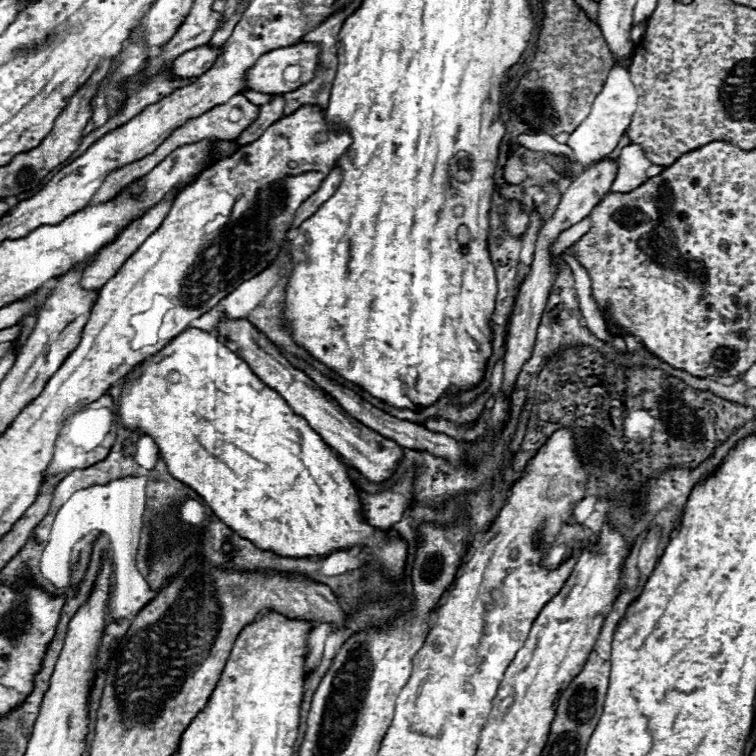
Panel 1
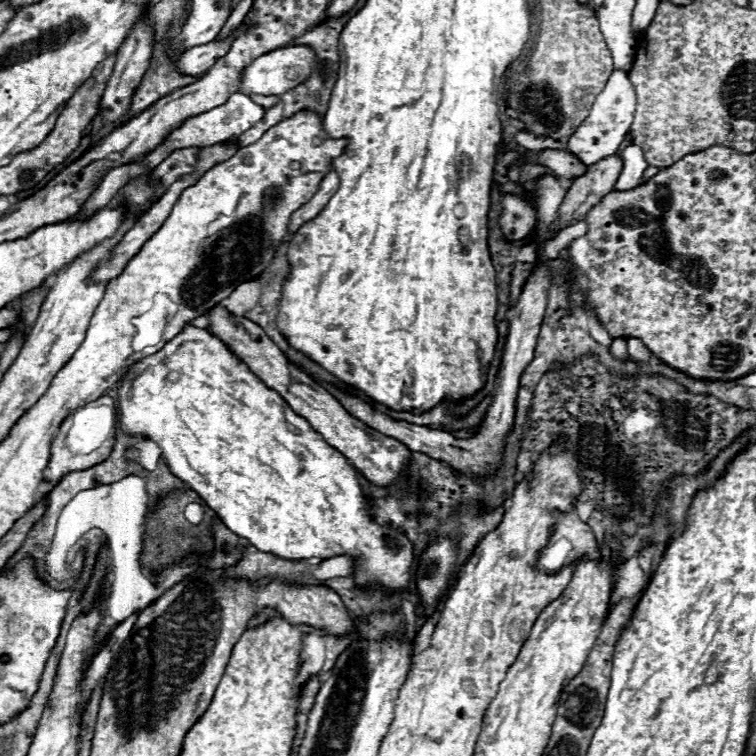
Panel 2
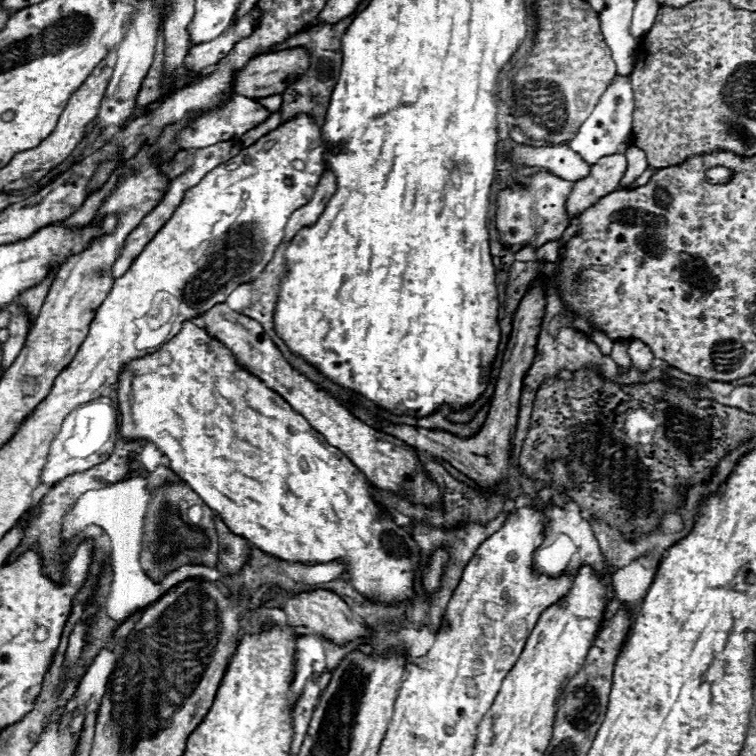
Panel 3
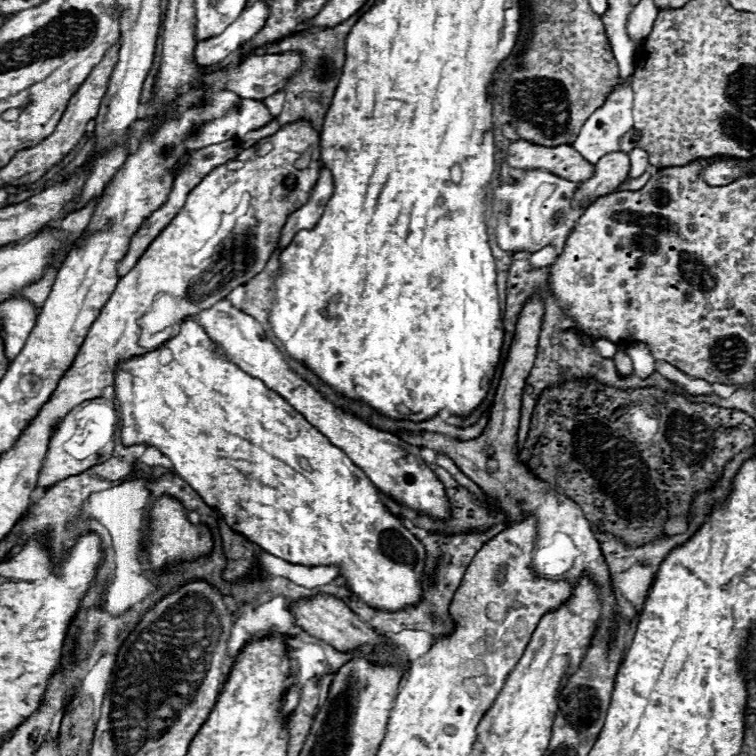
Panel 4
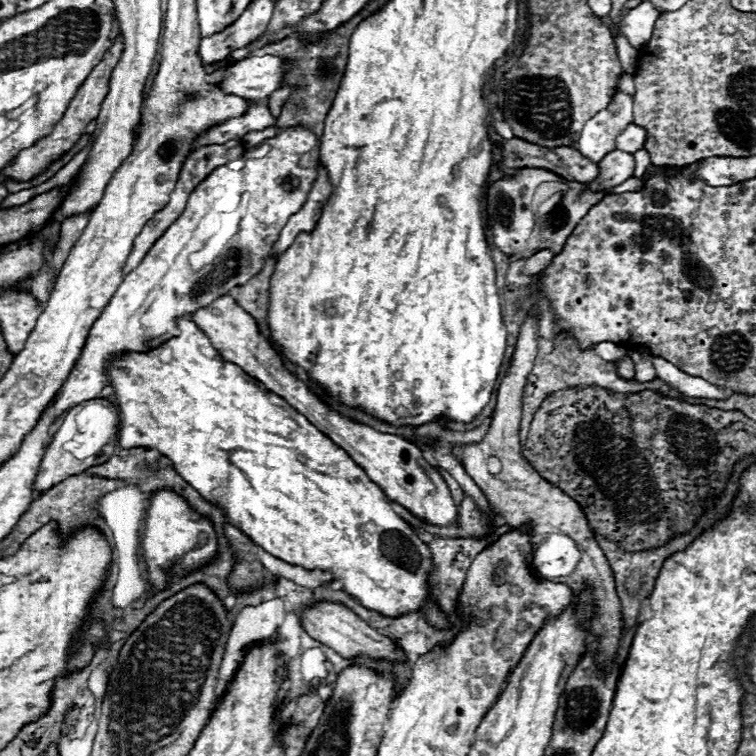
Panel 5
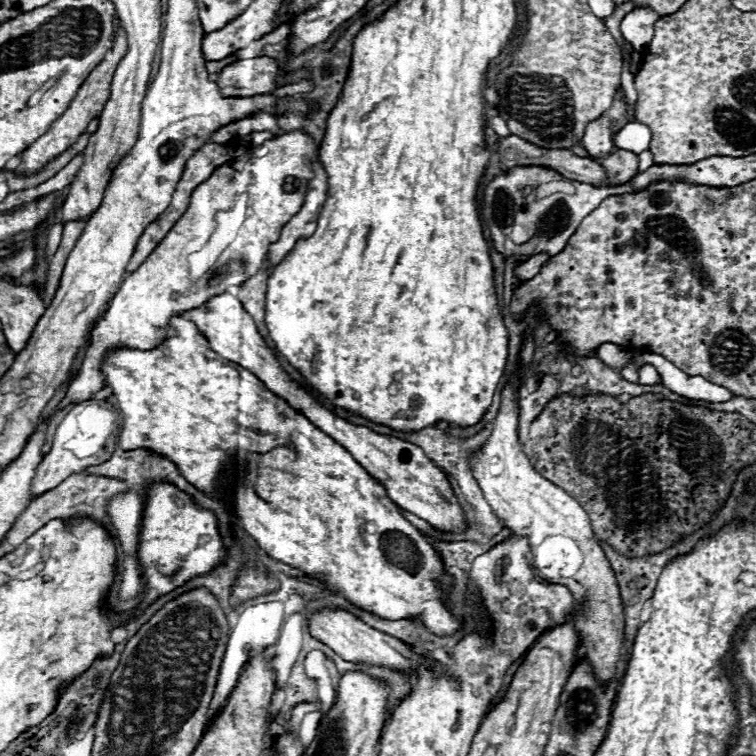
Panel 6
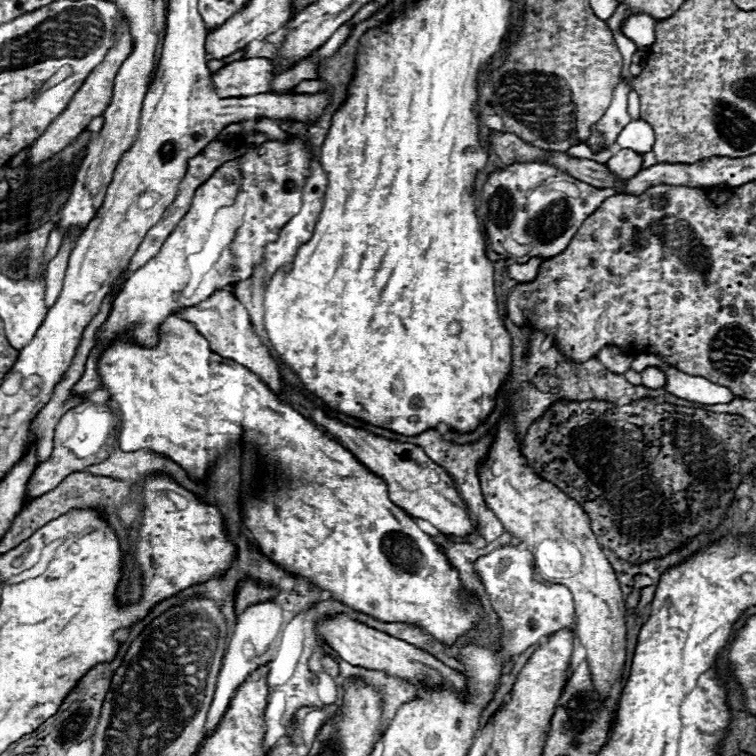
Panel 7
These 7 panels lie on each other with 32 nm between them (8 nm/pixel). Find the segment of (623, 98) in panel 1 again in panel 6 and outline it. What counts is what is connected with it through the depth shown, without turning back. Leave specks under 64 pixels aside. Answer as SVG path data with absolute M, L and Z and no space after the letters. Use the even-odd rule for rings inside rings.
M602 114L598 120L590 122L586 128L586 136L580 140L580 144L592 154L592 156L600 156L606 154L614 148L614 142L610 140L610 132L606 132L606 114Z

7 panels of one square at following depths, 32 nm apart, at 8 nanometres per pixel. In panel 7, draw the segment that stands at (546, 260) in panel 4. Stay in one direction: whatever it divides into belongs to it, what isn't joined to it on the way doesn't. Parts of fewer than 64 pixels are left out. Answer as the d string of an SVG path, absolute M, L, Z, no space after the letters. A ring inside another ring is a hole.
M528 260L523 264L510 264L508 266L508 276L512 280L516 280L516 282L530 282L530 280L534 280L538 276L538 268L540 268L542 262L544 260Z

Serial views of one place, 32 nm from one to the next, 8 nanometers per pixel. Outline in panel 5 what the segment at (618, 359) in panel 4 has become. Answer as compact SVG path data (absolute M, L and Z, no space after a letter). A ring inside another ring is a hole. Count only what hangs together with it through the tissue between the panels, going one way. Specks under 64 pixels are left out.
M624 358L620 364L618 364L618 374L626 380L634 380L636 378L636 370L634 370L634 362L630 358Z

